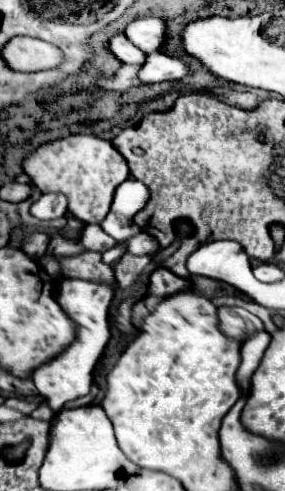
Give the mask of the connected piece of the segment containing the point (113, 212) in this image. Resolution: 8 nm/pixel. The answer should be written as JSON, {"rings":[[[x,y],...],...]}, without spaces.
{"rings":[[[127,179],[117,187],[113,205],[107,213],[107,217],[99,223],[99,227],[115,237],[115,239],[127,239],[141,229],[133,223],[133,215],[145,207],[145,201],[149,201],[147,187],[139,183],[137,179]]]}

